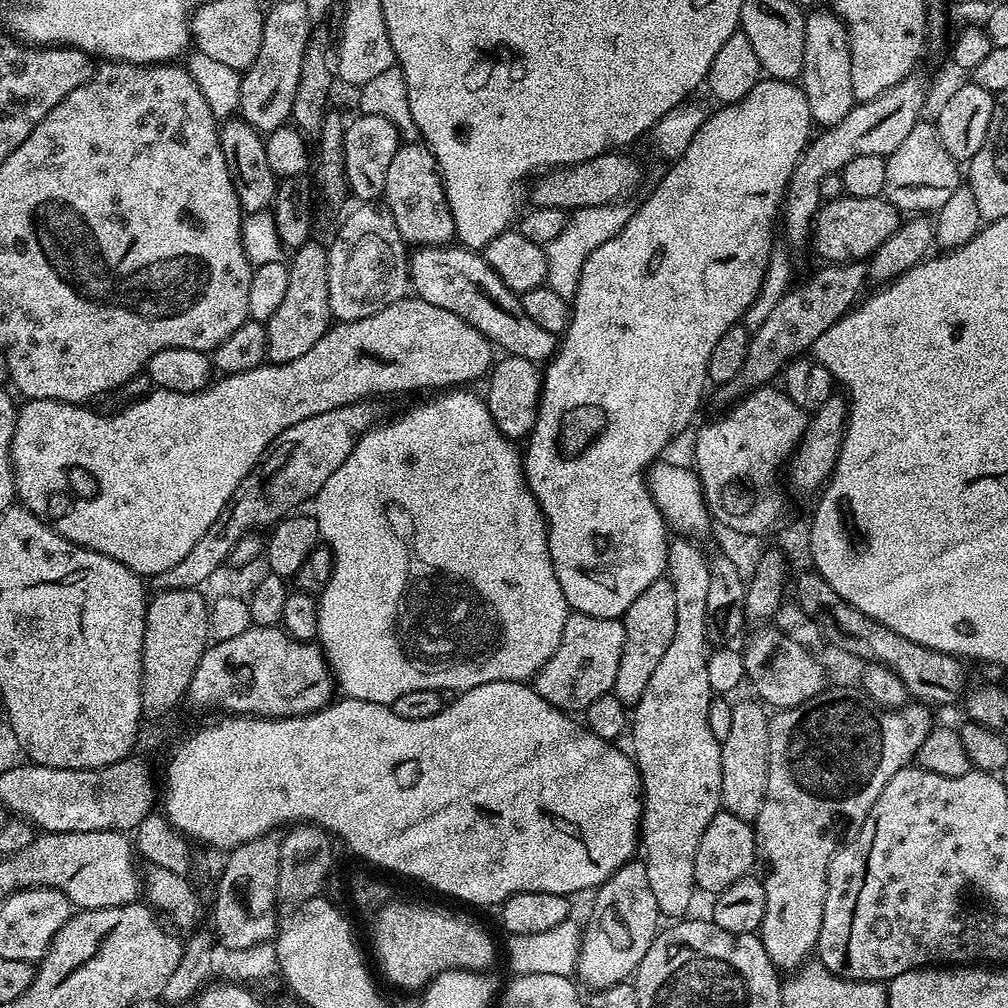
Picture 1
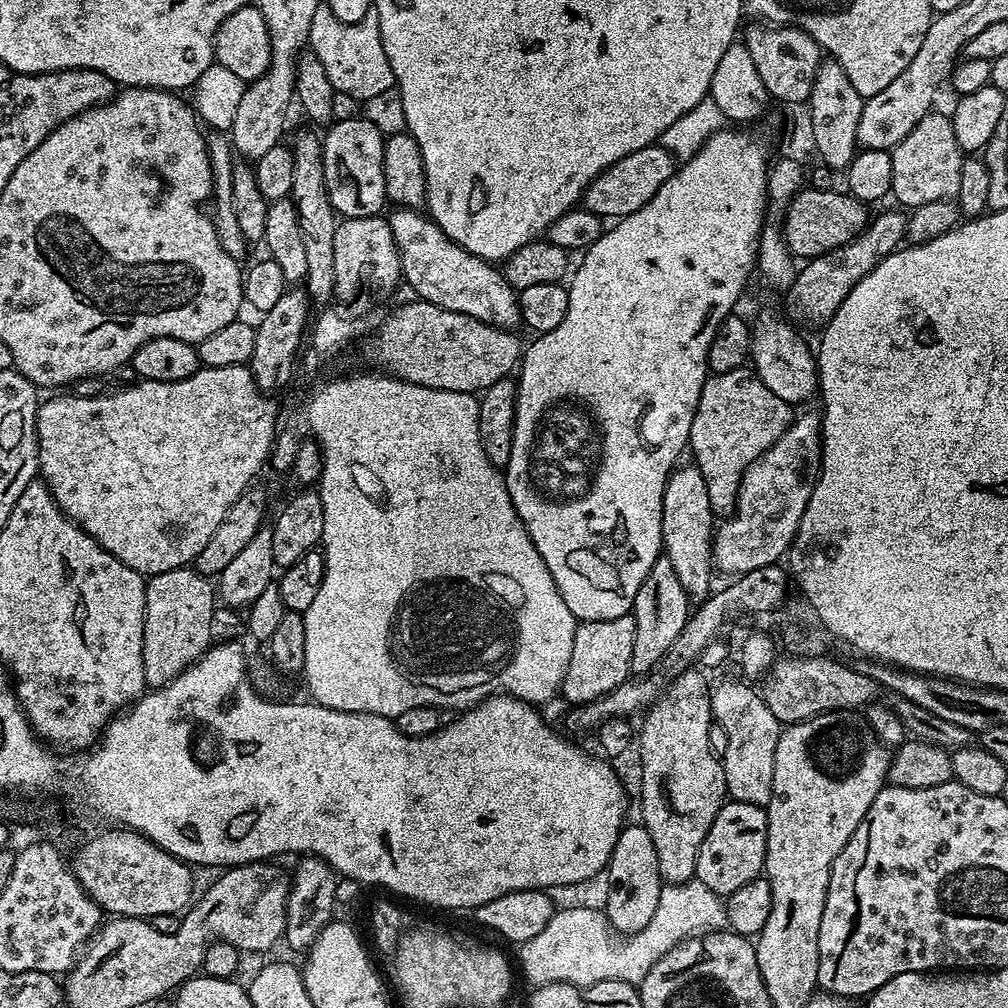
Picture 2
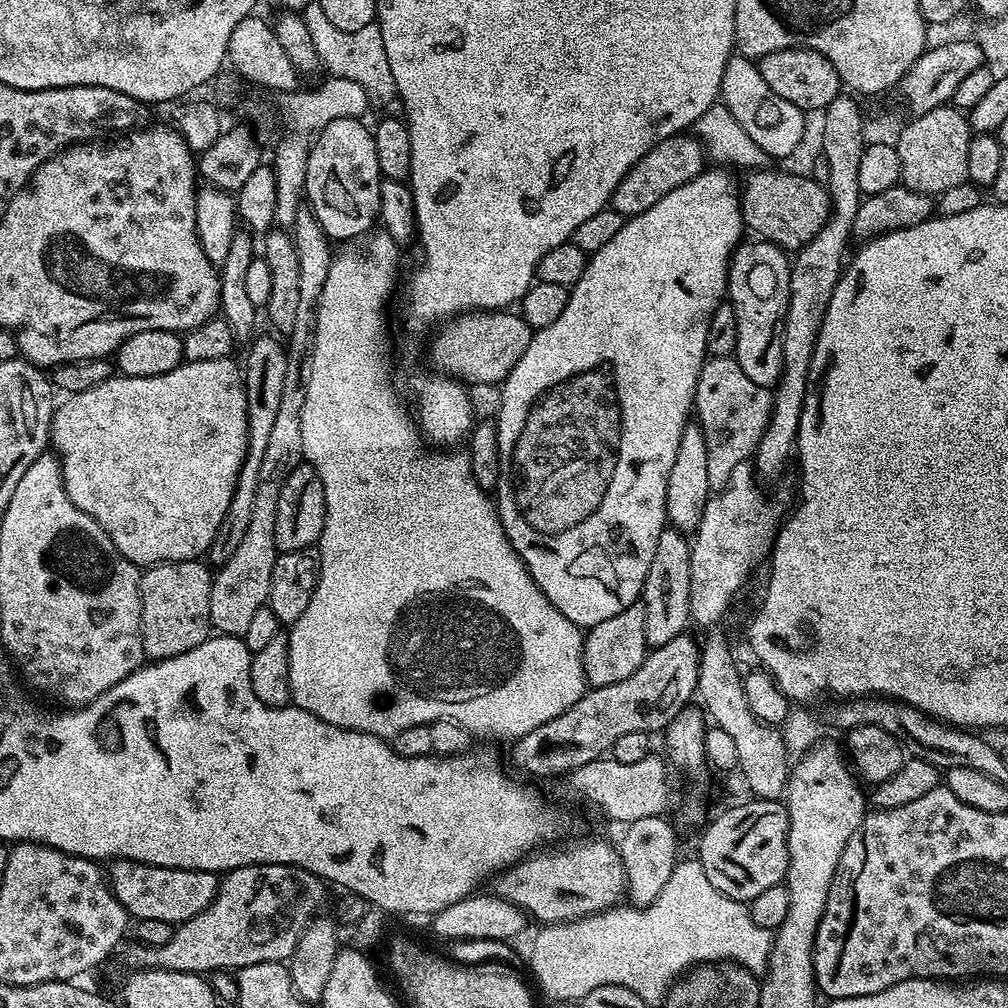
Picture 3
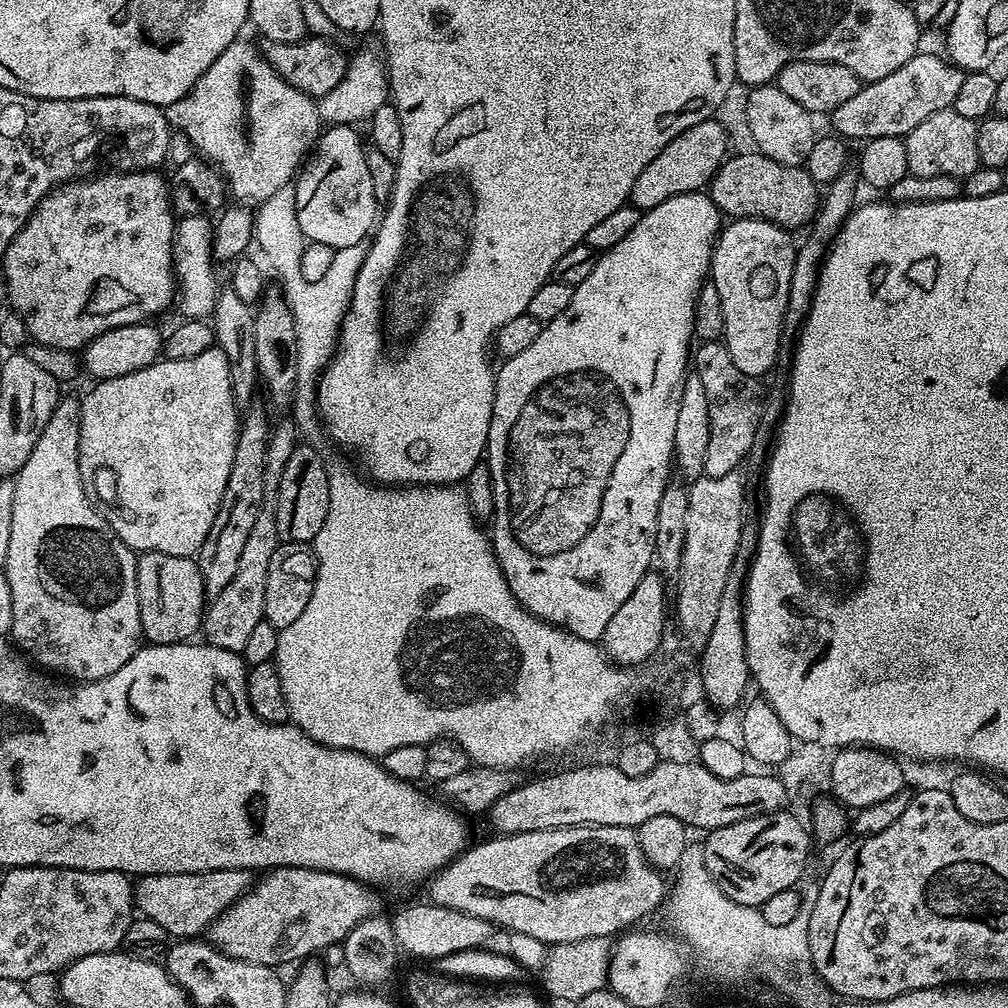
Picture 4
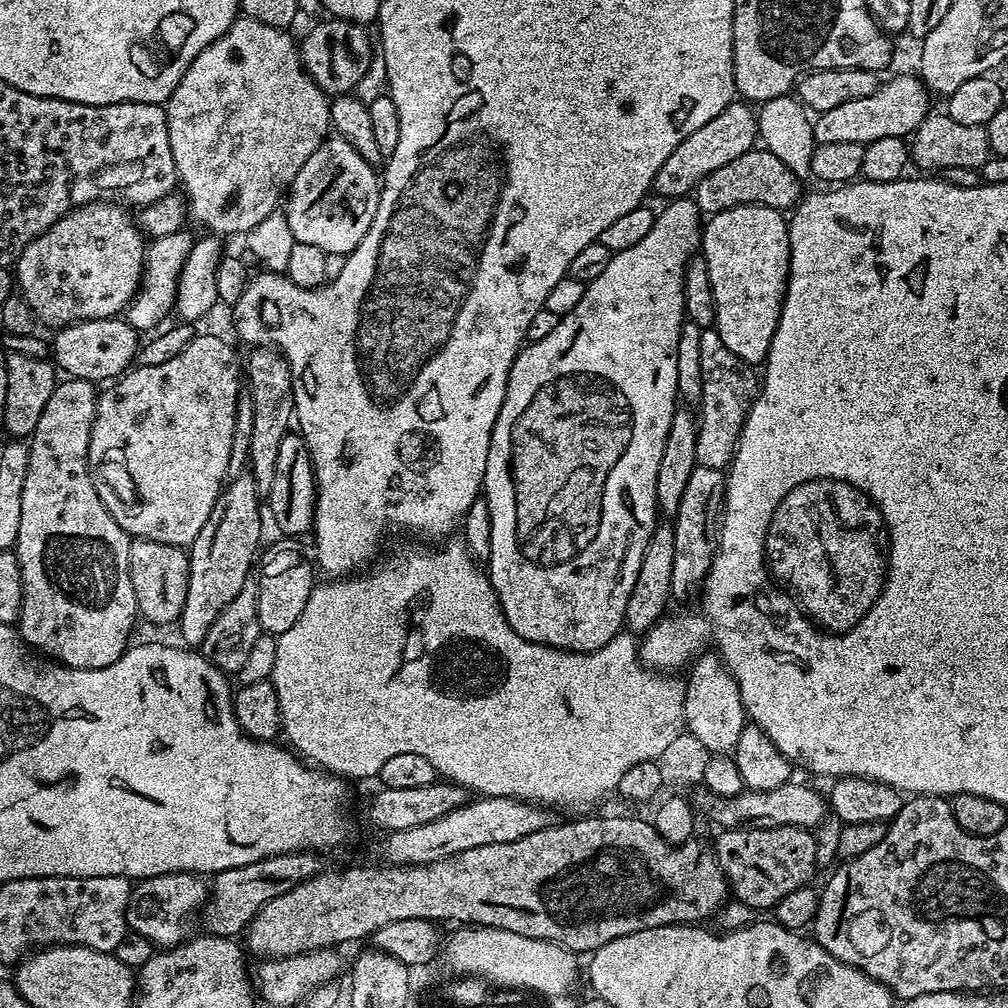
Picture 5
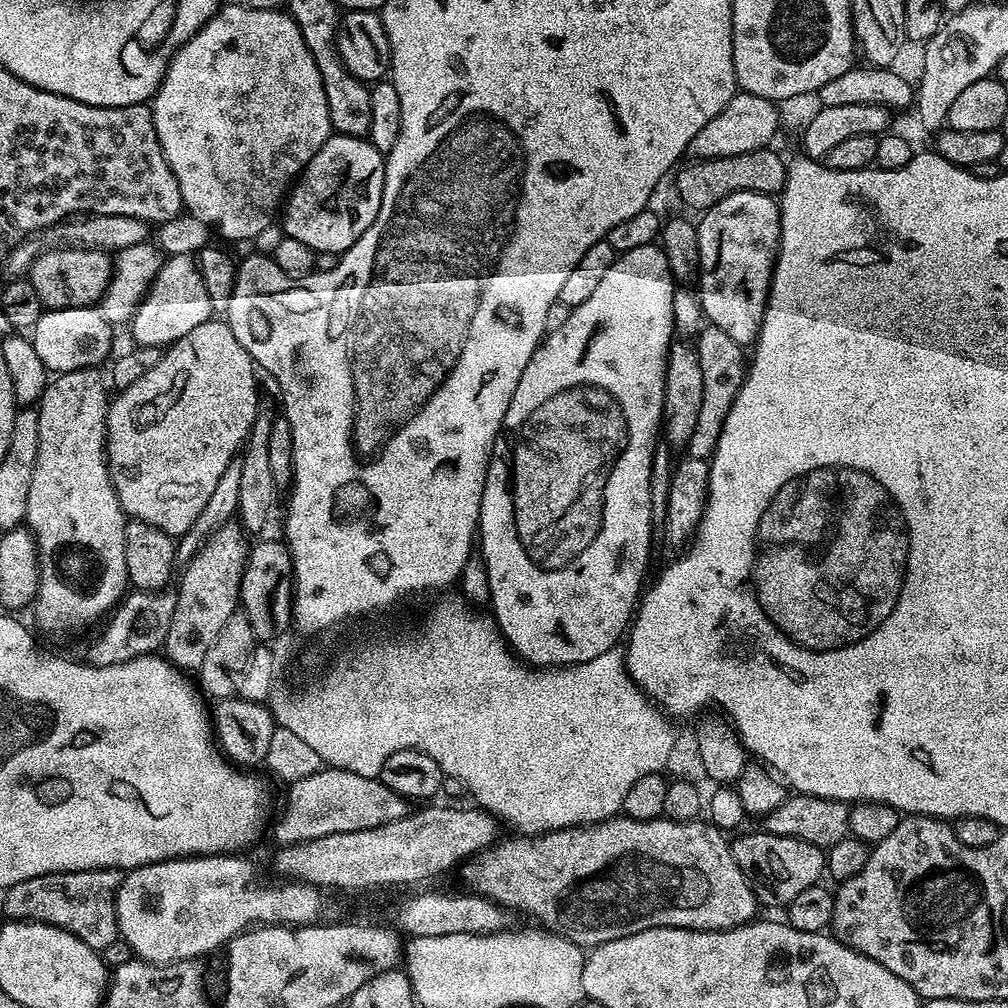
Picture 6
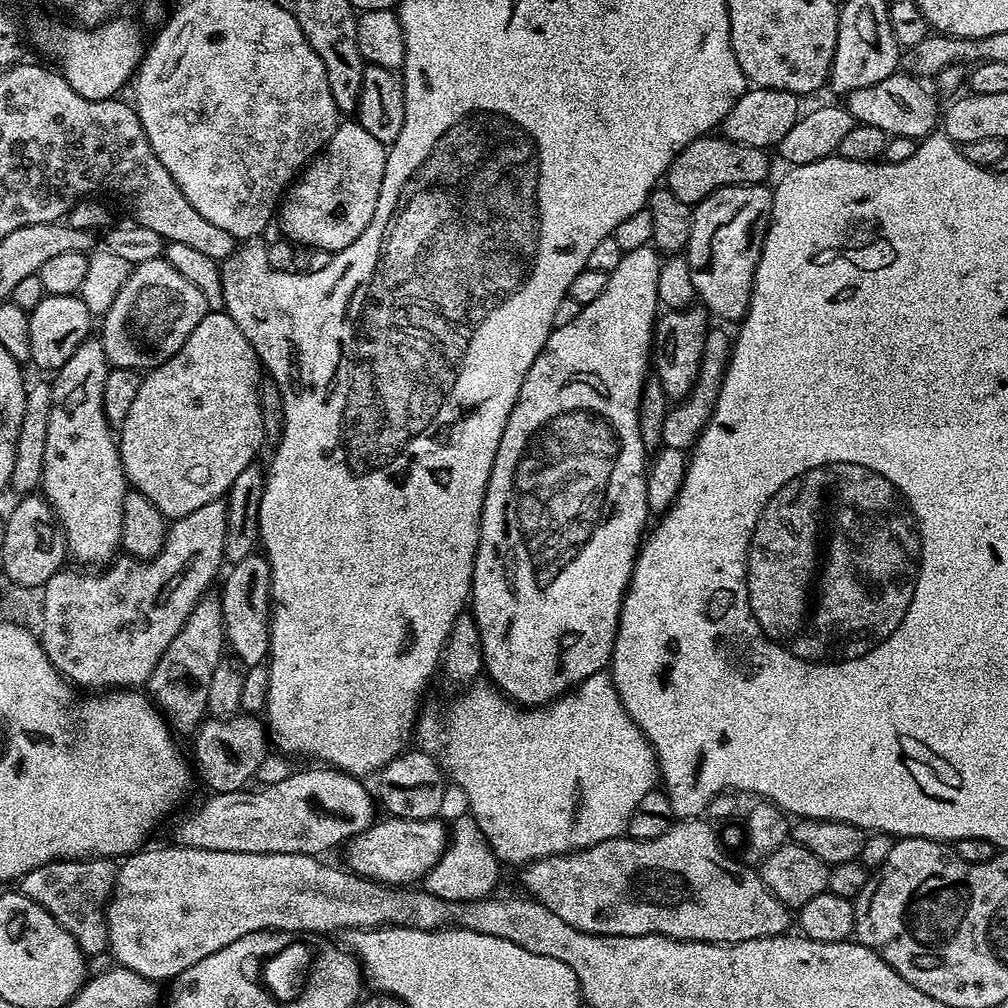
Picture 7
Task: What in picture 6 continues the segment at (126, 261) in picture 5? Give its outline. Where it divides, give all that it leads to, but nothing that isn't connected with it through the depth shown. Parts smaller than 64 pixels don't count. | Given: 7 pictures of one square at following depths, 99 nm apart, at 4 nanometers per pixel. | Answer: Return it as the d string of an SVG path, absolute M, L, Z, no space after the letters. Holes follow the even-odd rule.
M50 248L40 253L30 269L30 279L45 309L86 308L95 305L112 276L109 253L99 248Z

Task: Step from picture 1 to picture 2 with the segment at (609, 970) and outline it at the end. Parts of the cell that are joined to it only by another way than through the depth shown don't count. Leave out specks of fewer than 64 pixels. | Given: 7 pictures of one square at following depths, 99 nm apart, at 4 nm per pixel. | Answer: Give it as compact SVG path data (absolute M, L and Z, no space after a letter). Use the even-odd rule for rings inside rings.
M629 823L620 832L618 842L614 846L614 854L606 869L606 876L612 879L612 889L608 892L608 923L620 934L640 932L654 918L654 910L658 910L662 877L658 864L658 850L654 850L654 842L644 828L643 823Z

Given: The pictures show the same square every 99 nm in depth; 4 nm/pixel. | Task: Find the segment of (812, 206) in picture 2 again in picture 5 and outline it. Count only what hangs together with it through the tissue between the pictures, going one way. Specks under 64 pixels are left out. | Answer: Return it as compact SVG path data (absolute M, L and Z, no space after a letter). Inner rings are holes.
M757 146L739 158L734 158L734 162L726 162L726 166L706 174L706 178L698 182L694 199L704 214L721 212L743 204L792 210L802 199L800 184L802 184L801 177L796 176L794 170L790 170L790 166L783 164L767 148Z

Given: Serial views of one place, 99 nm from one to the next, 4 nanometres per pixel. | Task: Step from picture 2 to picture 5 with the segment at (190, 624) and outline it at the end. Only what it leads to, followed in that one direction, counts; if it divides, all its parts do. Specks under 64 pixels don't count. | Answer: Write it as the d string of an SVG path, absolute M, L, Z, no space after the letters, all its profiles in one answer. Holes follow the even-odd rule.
M133 539L129 543L130 550L130 582L134 586L136 607L139 615L144 616L152 624L172 624L179 621L182 608L186 606L186 592L188 586L188 554L185 549L170 546L166 542Z

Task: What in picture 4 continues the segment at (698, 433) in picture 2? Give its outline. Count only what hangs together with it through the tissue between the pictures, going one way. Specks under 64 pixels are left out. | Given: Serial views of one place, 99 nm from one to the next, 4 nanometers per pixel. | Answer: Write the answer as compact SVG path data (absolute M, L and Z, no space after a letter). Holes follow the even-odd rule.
M710 340L701 343L694 352L694 373L701 378L706 399L710 401L710 442L706 446L703 475L710 478L722 478L722 474L737 471L743 460L749 459L752 447L758 442L756 436L762 432L764 418L765 393L760 393L761 381L750 374L742 374L738 366L730 358L730 350L720 340Z

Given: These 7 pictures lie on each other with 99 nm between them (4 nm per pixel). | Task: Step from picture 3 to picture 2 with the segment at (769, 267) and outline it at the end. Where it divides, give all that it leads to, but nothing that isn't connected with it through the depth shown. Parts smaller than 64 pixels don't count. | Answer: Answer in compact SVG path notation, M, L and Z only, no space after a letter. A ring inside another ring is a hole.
M760 312L752 329L752 351L750 364L756 375L769 390L774 390L782 402L793 406L804 404L820 391L820 370L816 366L813 349L808 349L796 337L796 332L788 328L789 321L776 312ZM784 320L785 321L784 321ZM788 323L788 324L787 324Z

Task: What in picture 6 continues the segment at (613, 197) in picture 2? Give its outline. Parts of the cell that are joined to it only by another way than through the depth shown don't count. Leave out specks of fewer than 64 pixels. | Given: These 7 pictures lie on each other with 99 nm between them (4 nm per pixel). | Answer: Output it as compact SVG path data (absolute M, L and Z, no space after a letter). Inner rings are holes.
M737 91L730 102L726 102L722 114L714 114L714 118L710 118L710 122L706 122L706 126L694 134L688 152L697 160L713 160L767 148L780 128L780 112L776 108L779 107L773 101L758 98L758 94Z

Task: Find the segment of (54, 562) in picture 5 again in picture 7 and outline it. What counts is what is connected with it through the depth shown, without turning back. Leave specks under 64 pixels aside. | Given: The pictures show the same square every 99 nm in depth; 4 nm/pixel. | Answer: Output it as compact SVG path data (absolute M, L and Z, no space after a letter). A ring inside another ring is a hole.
M89 338L70 354L68 361L55 373L56 380L51 381L50 426L46 429L46 458L42 461L39 491L56 516L71 559L73 556L80 566L104 566L117 555L122 534L122 502L130 491L124 476L120 445L102 406L102 386L106 386L109 371L103 343Z

